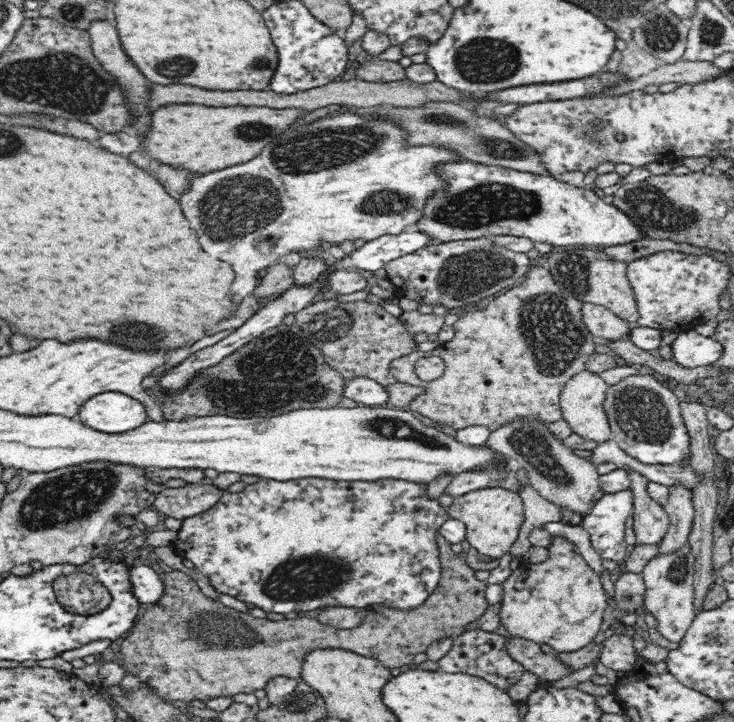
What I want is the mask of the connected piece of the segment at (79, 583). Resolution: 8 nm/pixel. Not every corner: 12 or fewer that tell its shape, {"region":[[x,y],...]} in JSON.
{"region":[[90,574],[58,577],[58,602],[73,615],[95,615],[111,594]]}

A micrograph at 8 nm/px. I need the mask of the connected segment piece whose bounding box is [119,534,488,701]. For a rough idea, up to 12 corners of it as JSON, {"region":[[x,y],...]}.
{"region":[[438,534],[441,580],[354,629],[230,608],[174,570],[120,642],[157,696],[301,680],[346,649],[385,667],[458,637],[487,586]]}

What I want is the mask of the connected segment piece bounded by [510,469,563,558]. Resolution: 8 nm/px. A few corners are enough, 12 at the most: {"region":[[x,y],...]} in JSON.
{"region":[[524,469],[516,470],[518,495],[525,522],[511,554],[530,550],[528,534],[549,522],[562,522],[563,510],[545,500],[529,483]]}

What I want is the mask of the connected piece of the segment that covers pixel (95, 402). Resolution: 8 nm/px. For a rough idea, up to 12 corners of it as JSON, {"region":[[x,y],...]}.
{"region":[[93,396],[76,418],[94,430],[126,432],[149,420],[140,401]]}

